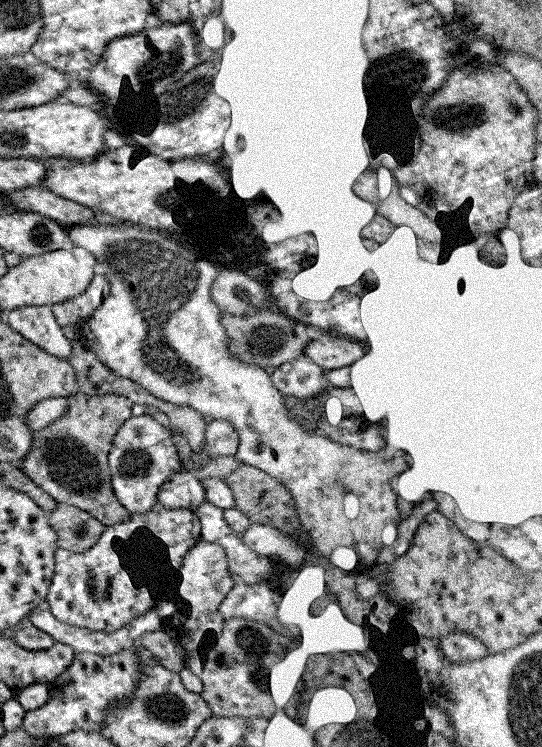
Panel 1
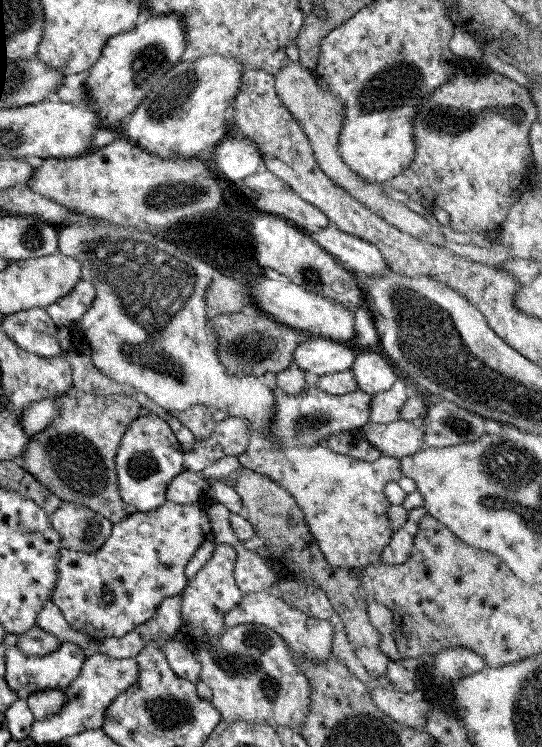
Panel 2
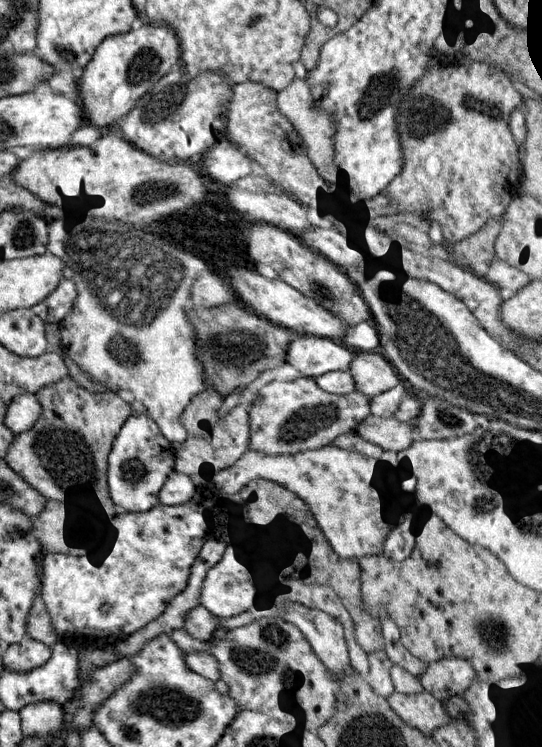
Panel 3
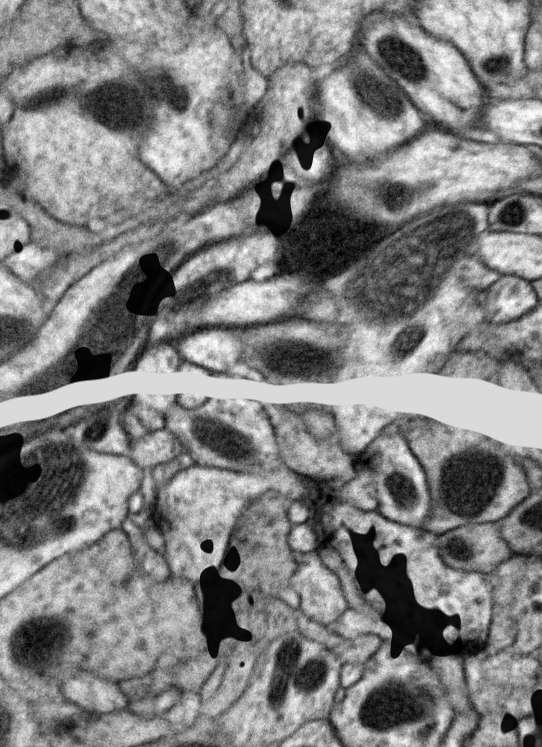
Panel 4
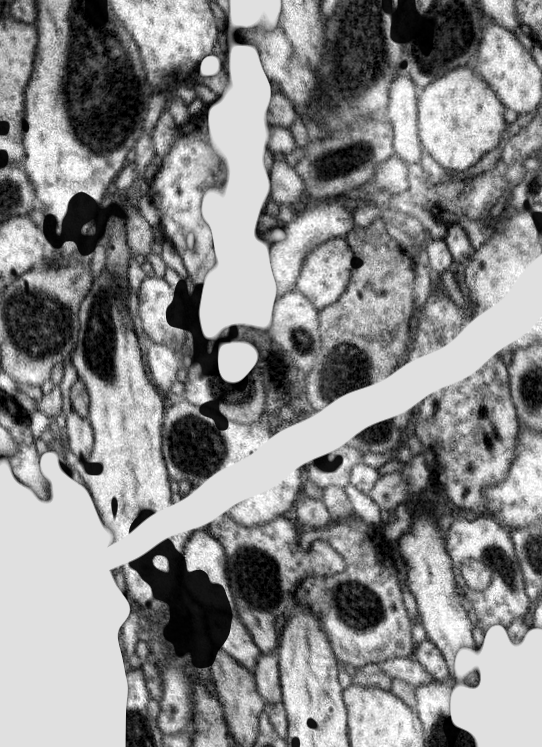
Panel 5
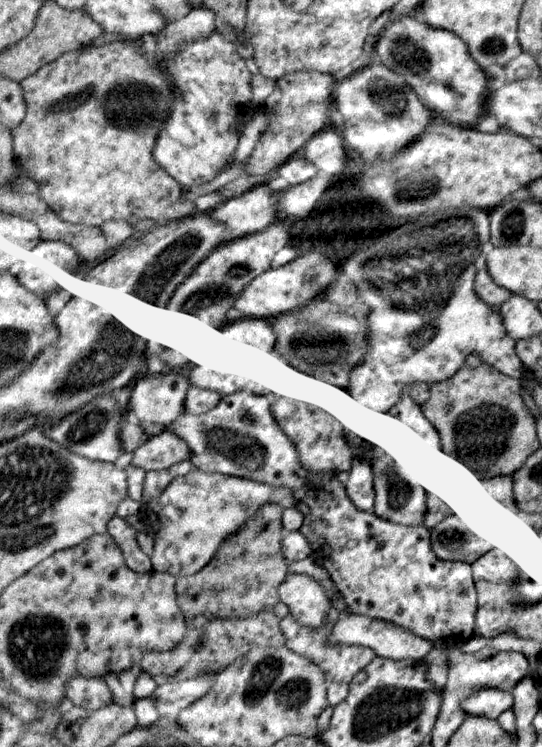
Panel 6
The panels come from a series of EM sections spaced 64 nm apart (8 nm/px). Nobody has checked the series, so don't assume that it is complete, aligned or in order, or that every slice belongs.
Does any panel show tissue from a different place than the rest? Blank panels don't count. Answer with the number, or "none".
5

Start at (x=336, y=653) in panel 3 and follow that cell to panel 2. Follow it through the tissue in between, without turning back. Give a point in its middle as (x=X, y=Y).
(x=312, y=638)

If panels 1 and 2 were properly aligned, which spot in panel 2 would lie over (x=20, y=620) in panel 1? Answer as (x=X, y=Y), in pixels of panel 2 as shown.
(x=28, y=623)

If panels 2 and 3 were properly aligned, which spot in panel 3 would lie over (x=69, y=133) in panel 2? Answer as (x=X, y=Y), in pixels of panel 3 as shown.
(x=66, y=125)

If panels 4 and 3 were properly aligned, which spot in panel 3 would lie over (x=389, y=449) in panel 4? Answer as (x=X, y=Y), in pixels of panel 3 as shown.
(x=139, y=431)

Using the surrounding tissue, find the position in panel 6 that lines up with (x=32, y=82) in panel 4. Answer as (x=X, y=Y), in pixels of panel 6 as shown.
(x=43, y=87)

